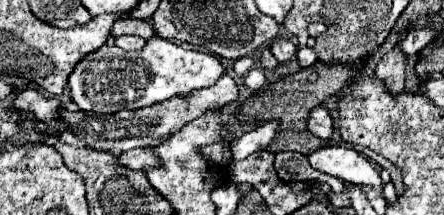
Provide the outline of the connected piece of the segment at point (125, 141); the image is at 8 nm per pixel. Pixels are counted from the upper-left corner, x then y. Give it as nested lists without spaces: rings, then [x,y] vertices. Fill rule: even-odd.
[[[223,74],[218,78],[214,86],[208,88],[196,88],[188,96],[174,96],[162,104],[138,108],[138,110],[120,110],[114,116],[102,116],[94,112],[66,112],[66,124],[74,128],[74,134],[84,140],[90,148],[102,150],[102,152],[124,152],[132,148],[142,148],[142,146],[158,146],[172,134],[176,134],[184,124],[192,122],[194,118],[202,116],[208,110],[218,110],[238,98],[239,89],[236,80],[228,74]]]

